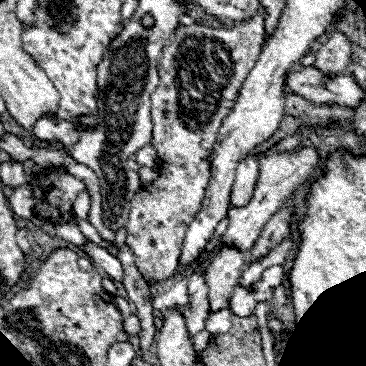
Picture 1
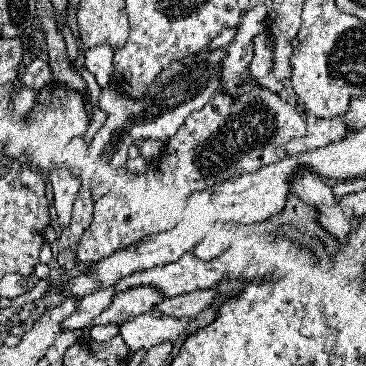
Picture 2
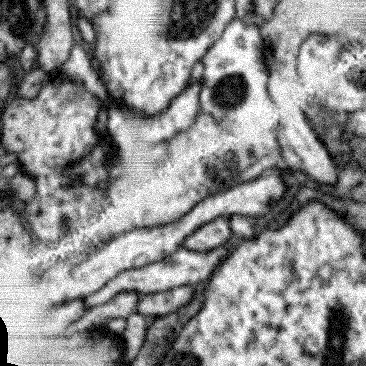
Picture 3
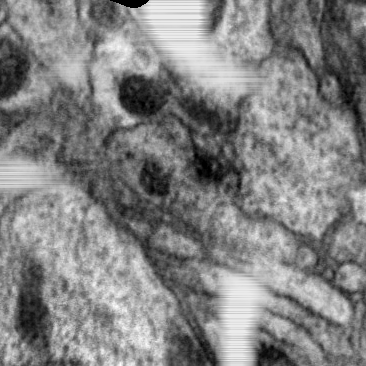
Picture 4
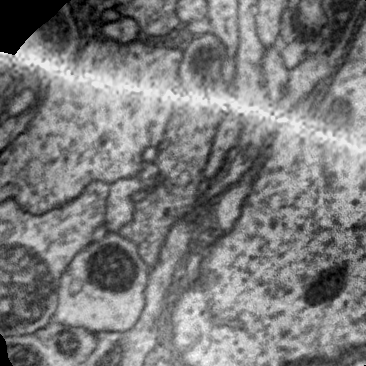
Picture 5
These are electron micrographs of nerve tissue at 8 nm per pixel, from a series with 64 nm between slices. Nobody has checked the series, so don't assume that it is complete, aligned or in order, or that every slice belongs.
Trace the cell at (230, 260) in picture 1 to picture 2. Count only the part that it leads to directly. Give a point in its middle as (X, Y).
(126, 306)

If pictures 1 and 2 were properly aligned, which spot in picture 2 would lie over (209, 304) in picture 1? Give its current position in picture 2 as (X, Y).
(110, 309)

